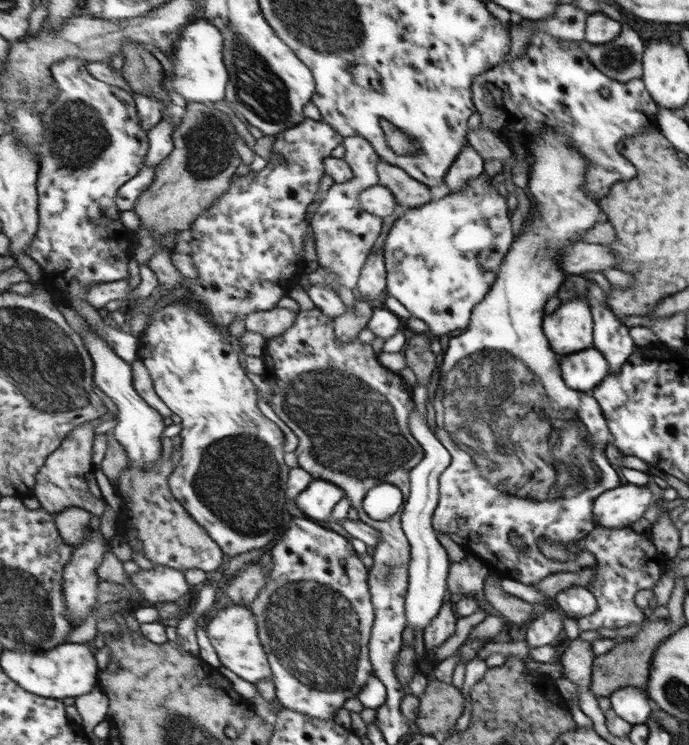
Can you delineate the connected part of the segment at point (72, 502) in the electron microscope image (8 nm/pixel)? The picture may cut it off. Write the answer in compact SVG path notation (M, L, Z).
M104 418L78 427L62 446L50 455L45 466L38 473L37 487L33 494L48 512L58 516L62 511L70 510L73 507L86 508L87 511L97 516L106 512L106 504L108 503L98 486L98 478L96 478L98 466L94 463L96 428L102 423L104 423Z

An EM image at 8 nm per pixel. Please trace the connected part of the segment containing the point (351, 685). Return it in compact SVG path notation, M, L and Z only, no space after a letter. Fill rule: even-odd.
M304 518L288 520L283 536L273 548L271 562L273 563L273 574L270 576L268 586L258 594L258 598L253 603L246 604L246 606L253 609L253 612L259 618L261 640L265 645L273 667L277 697L286 709L305 713L315 719L338 720L338 708L342 708L342 704L348 698L357 697L365 685L369 683L369 677L375 676L376 673L375 666L369 656L369 641L372 639L373 625L376 623L376 606L372 601L372 590L368 590L368 570L360 562L360 558L356 556L352 544L344 536L340 536L334 530L328 530L328 526L324 528L324 526L320 526L320 524L312 522L312 520L304 520Z

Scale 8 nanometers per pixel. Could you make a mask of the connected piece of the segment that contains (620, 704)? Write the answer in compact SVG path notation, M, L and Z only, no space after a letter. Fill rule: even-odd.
M627 687L609 696L611 708L631 725L644 724L653 712L653 703L645 690Z

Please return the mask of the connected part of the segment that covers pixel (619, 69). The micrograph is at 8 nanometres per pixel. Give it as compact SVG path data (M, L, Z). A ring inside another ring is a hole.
M624 18L621 23L621 34L612 42L594 45L586 40L578 41L592 64L618 82L628 82L643 75L644 42L628 24L624 24L626 20Z

